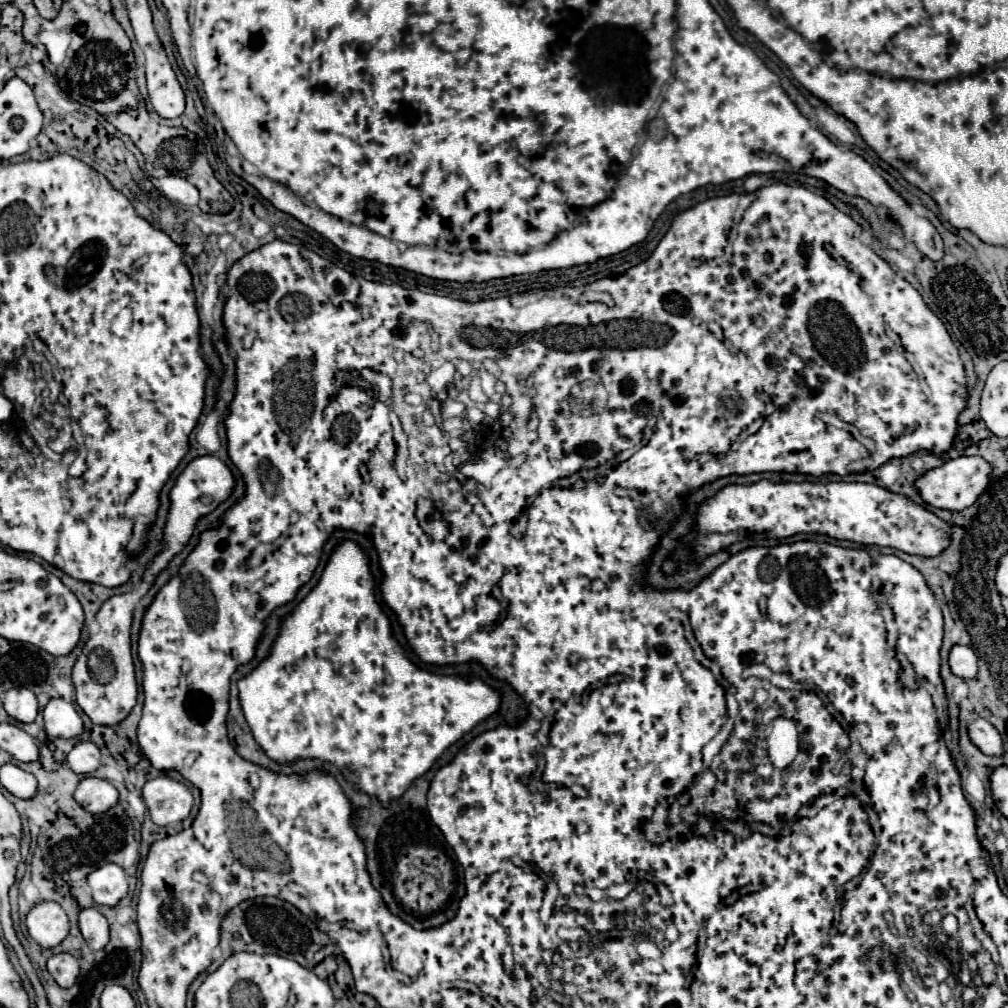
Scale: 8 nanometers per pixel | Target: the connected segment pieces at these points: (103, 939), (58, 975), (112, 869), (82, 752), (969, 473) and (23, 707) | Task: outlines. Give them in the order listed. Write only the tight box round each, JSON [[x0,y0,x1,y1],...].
[[78,909,108,951],[48,953,78,987],[88,863,128,907],[68,741,100,773],[914,457,990,511],[4,687,38,723]]

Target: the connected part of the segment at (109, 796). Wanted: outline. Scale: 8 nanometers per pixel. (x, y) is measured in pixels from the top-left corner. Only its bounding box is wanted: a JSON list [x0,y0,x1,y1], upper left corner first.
[74,777,118,813]

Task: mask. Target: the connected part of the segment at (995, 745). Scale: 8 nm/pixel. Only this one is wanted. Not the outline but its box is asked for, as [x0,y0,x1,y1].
[968,719,1002,755]

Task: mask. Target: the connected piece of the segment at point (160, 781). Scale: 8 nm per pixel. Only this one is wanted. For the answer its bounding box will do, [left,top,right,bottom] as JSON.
[142,777,192,825]

